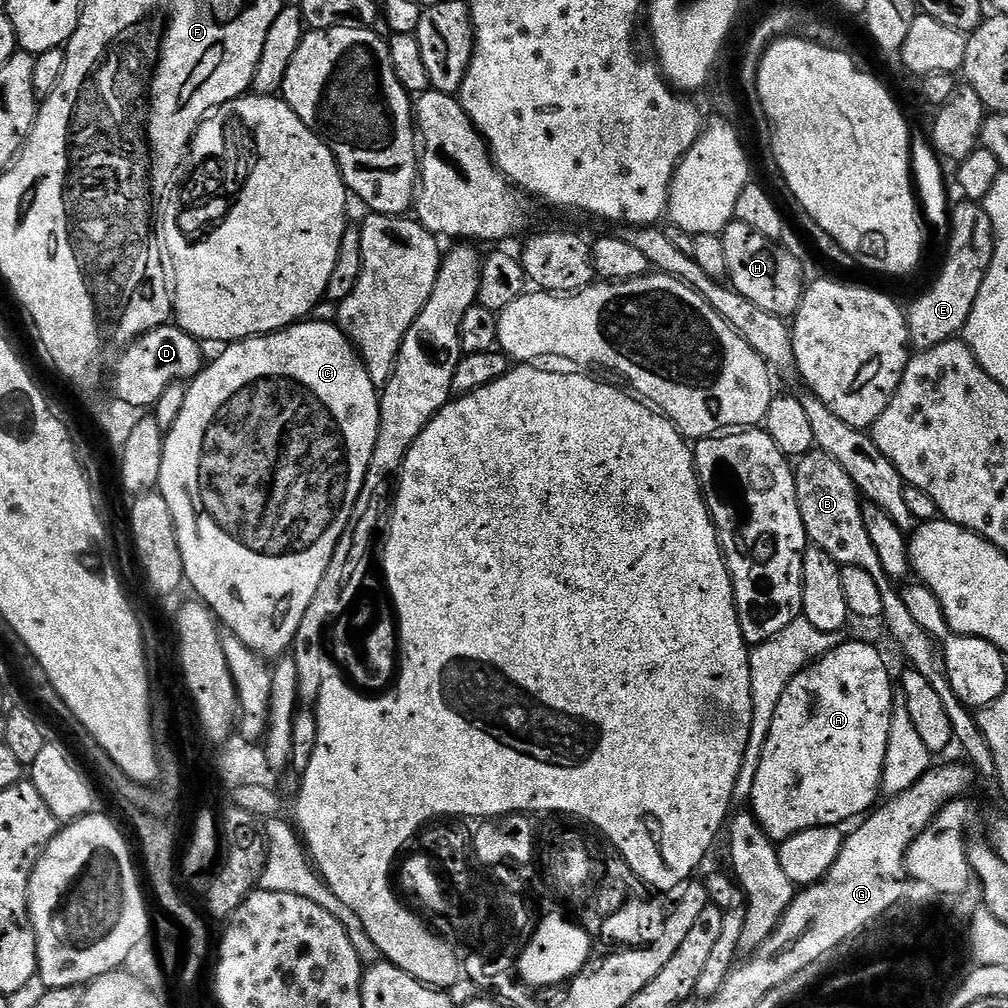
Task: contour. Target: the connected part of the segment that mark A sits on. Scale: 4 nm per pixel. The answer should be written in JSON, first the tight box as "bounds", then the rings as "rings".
{"bounds":[750,640,894,842],"rings":[[[860,640],[842,642],[831,652],[815,660],[813,664],[803,668],[797,676],[786,686],[786,694],[778,702],[778,710],[774,710],[774,722],[770,722],[770,734],[766,738],[766,746],[762,750],[762,763],[758,765],[758,778],[754,782],[754,790],[750,801],[750,811],[758,818],[762,830],[773,842],[779,842],[798,834],[802,830],[810,830],[818,826],[847,825],[847,820],[855,821],[865,814],[871,813],[877,807],[882,796],[882,785],[884,782],[884,763],[886,762],[886,746],[888,745],[888,735],[892,725],[892,684],[894,688],[894,676],[888,673],[888,668],[884,665],[884,660],[880,657],[880,652],[872,644],[863,644]]]}

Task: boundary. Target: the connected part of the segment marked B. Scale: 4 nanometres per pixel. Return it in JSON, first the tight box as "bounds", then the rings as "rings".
{"bounds":[794,450,996,780],"rings":[[[813,450],[807,456],[799,457],[794,471],[798,510],[802,514],[802,522],[809,541],[815,547],[826,550],[826,554],[830,554],[830,558],[834,558],[837,564],[862,566],[862,570],[874,574],[874,582],[877,583],[878,590],[882,595],[882,624],[885,624],[889,634],[910,662],[909,667],[922,674],[926,682],[929,682],[930,686],[937,691],[938,698],[941,699],[942,706],[945,707],[946,714],[949,715],[953,739],[958,746],[960,744],[968,756],[966,757],[967,761],[979,775],[981,773],[989,780],[995,779],[996,763],[993,751],[990,750],[981,728],[977,726],[975,715],[971,709],[964,706],[954,694],[949,676],[946,674],[942,650],[936,640],[915,622],[914,617],[902,602],[895,581],[884,572],[882,561],[878,558],[877,551],[874,550],[874,542],[870,542],[870,534],[866,532],[862,495],[856,488],[855,482],[850,478],[850,474],[846,474],[846,470],[842,470],[842,466],[838,466],[838,462],[834,462],[834,458],[830,458],[819,450]]]}

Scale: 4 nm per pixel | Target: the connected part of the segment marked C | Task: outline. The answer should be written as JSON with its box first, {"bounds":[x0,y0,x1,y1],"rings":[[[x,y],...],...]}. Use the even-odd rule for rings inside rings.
{"bounds":[158,318,380,658],"rings":[[[308,318],[303,322],[293,324],[291,328],[281,328],[280,331],[269,332],[266,336],[250,336],[247,340],[237,340],[229,343],[225,348],[228,349],[213,364],[211,361],[207,366],[201,368],[200,373],[197,376],[193,376],[188,384],[188,393],[186,394],[186,402],[182,405],[182,414],[178,414],[174,426],[167,429],[164,438],[162,474],[160,475],[158,491],[160,495],[166,498],[166,502],[170,506],[170,514],[174,518],[176,537],[178,538],[178,546],[180,547],[182,562],[184,563],[185,581],[189,585],[192,583],[193,590],[200,595],[197,597],[212,609],[212,615],[216,617],[217,621],[223,627],[234,630],[234,634],[238,634],[238,638],[242,638],[242,642],[246,642],[246,646],[250,646],[250,650],[254,650],[265,658],[279,658],[291,649],[294,638],[298,634],[298,626],[302,626],[302,614],[306,614],[306,606],[310,606],[310,598],[314,598],[314,594],[318,590],[318,582],[322,582],[322,574],[326,574],[326,566],[330,566],[330,558],[334,558],[334,550],[338,546],[338,538],[342,538],[342,530],[346,530],[348,520],[352,517],[354,502],[362,490],[364,479],[366,478],[366,470],[370,466],[370,458],[374,454],[374,442],[378,442],[380,392],[374,386],[374,382],[370,382],[370,374],[366,370],[364,361],[360,359],[356,345],[352,343],[347,333],[336,322],[327,324],[326,322],[314,322]]]}

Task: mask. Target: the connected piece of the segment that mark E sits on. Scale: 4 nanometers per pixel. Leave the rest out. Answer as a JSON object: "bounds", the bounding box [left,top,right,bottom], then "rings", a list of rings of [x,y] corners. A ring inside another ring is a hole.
{"bounds":[906,198,996,350],"rings":[[[963,198],[957,201],[950,208],[952,233],[948,236],[948,257],[936,281],[906,308],[908,338],[911,347],[916,350],[933,348],[963,333],[978,298],[978,290],[982,290],[982,282],[994,258],[996,235],[990,214],[986,214],[983,203]]]}

